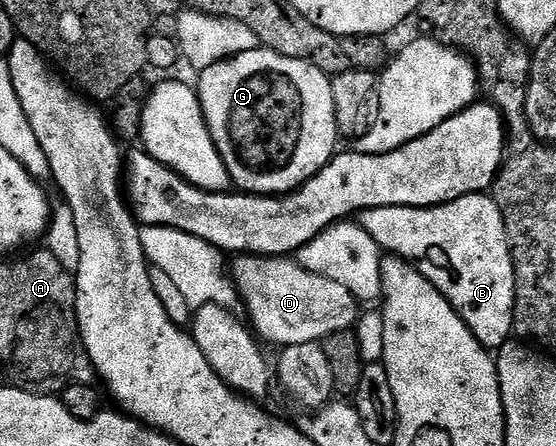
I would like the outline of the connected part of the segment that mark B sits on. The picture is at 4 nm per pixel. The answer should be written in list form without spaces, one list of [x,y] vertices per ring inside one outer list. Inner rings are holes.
[[[480,193],[469,194],[451,202],[445,202],[443,206],[385,206],[375,210],[362,211],[360,222],[368,232],[368,236],[372,236],[374,243],[383,251],[399,258],[405,258],[407,262],[417,266],[418,271],[430,281],[431,287],[437,290],[441,297],[450,301],[454,313],[462,317],[462,322],[470,329],[471,334],[476,336],[476,340],[481,346],[491,352],[496,352],[504,343],[511,341],[514,334],[514,290],[517,288],[517,282],[514,279],[514,257],[510,255],[510,241],[506,238],[506,225],[502,219],[502,213],[493,197]]]

